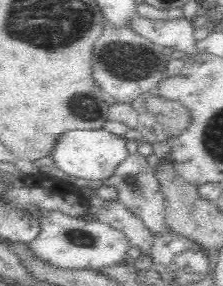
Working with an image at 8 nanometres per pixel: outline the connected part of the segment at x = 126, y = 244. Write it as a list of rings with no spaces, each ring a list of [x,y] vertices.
[[[56,211],[51,212],[41,224],[39,236],[29,245],[39,257],[53,261],[57,266],[95,270],[119,264],[119,261],[128,257],[127,252],[132,247],[131,239],[125,232],[102,221],[89,211],[74,217]]]

